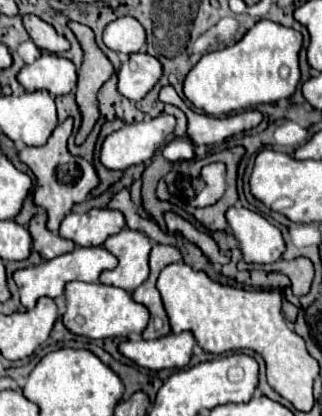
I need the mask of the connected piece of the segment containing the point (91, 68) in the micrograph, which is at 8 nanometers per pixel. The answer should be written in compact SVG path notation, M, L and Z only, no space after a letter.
M69 21L69 29L75 33L85 53L83 63L79 67L79 81L77 81L77 105L83 113L83 123L75 141L77 145L81 145L101 115L97 93L99 93L99 87L113 75L113 65L107 59L107 55L97 47L95 35L87 25Z

